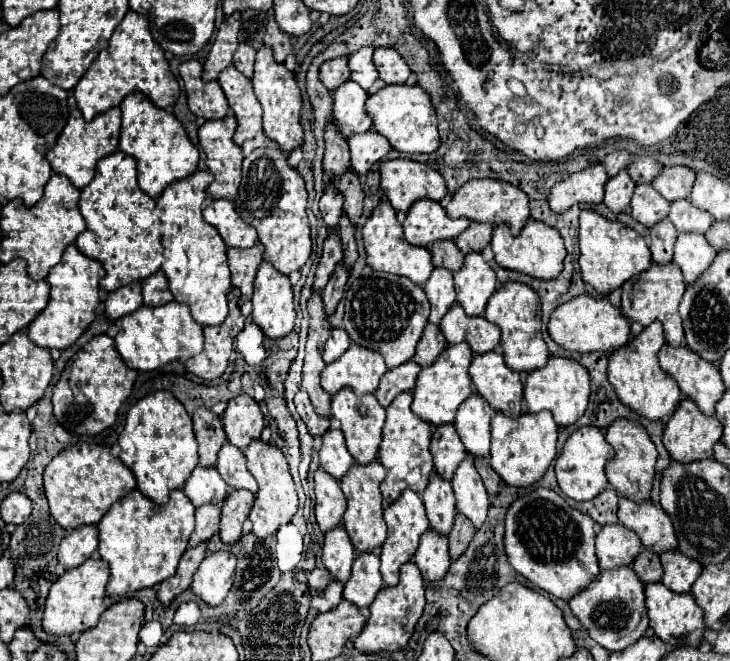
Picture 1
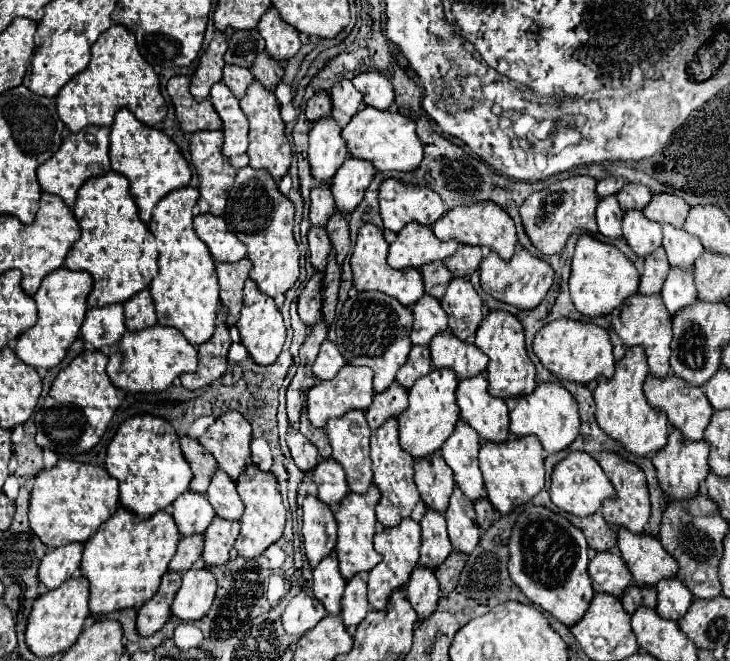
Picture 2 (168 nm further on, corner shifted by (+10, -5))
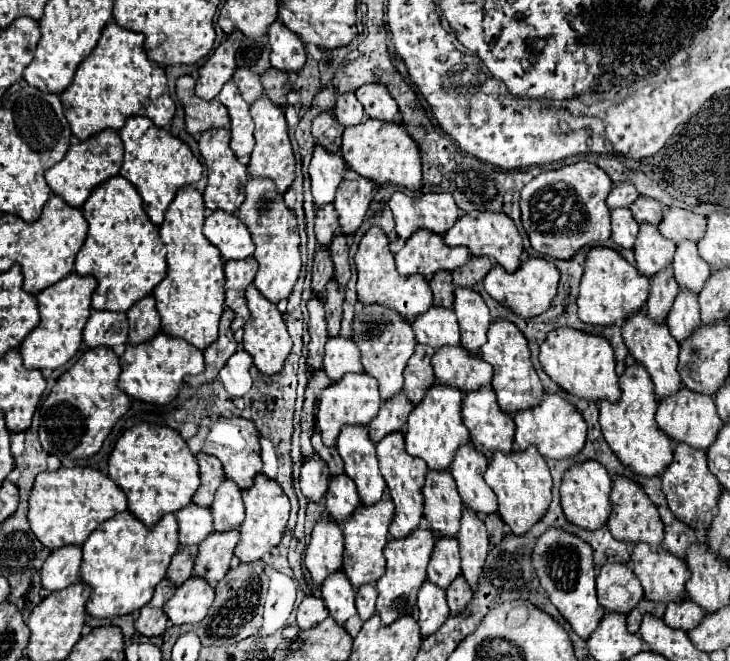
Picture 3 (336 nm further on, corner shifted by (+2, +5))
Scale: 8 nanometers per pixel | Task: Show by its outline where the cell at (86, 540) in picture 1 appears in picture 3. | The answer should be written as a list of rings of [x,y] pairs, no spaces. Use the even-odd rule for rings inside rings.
[[[66,546],[54,550],[42,566],[42,586],[50,592],[58,592],[80,580],[82,548]]]

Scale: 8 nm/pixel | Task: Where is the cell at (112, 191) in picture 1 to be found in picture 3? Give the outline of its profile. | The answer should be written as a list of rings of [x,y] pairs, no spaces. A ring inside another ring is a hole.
[[[112,176],[98,184],[82,206],[88,222],[88,236],[76,254],[76,272],[96,276],[98,286],[92,294],[92,308],[126,312],[142,296],[152,294],[154,286],[166,276],[166,258],[158,226],[142,210],[142,198],[134,184],[124,176]]]

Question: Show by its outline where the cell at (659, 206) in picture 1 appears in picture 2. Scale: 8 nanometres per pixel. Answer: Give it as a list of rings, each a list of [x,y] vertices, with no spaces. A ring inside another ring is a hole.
[[[640,210],[624,214],[624,240],[638,258],[650,256],[662,244],[662,228],[658,222],[648,222]]]

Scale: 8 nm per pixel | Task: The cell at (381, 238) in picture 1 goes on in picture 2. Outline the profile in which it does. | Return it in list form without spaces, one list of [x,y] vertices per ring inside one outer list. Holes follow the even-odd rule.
[[[368,224],[362,226],[358,232],[358,240],[350,258],[352,264],[352,274],[354,274],[354,288],[358,292],[368,292],[368,290],[376,290],[382,292],[398,302],[402,302],[402,306],[410,308],[414,306],[422,296],[424,296],[424,282],[420,278],[418,270],[392,270],[386,262],[388,256],[388,242],[382,236],[382,230],[378,230],[376,226]]]

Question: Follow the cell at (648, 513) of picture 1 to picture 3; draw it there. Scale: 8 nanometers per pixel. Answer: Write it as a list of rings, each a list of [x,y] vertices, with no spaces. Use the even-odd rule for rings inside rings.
[[[636,542],[630,566],[644,586],[644,596],[652,602],[672,602],[686,596],[688,564],[660,546],[656,552],[644,542]]]

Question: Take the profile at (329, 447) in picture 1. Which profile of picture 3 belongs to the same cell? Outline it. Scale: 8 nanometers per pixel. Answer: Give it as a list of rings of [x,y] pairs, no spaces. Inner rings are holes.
[[[330,476],[330,484],[326,490],[326,506],[328,514],[336,522],[344,522],[360,504],[360,496],[356,492],[356,484],[346,476]]]

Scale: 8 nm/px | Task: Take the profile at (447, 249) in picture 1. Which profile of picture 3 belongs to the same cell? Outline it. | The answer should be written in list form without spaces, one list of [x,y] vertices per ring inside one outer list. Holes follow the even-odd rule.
[[[436,272],[430,278],[430,288],[434,292],[434,304],[450,308],[454,302],[454,284],[452,284],[452,272]]]

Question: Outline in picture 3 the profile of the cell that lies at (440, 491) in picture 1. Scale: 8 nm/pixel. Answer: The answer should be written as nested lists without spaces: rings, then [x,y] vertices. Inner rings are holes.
[[[438,536],[430,564],[428,564],[428,580],[438,584],[440,588],[448,588],[450,580],[460,574],[460,556],[458,556],[458,540],[454,536]]]

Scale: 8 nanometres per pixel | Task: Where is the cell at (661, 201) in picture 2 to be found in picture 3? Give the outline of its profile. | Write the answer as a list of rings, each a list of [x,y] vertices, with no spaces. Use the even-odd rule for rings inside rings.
[[[668,206],[664,210],[664,216],[662,216],[662,222],[658,224],[658,230],[670,238],[670,240],[676,240],[676,244],[680,240],[700,240],[704,236],[704,230],[706,230],[706,218],[692,212],[692,210],[686,210],[686,208],[680,208],[680,206]]]

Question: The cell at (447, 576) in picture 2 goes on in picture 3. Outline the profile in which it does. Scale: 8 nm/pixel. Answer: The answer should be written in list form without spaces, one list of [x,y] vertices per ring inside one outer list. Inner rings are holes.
[[[460,574],[460,576],[456,576],[456,578],[452,580],[452,584],[448,586],[446,596],[448,596],[450,614],[458,614],[458,612],[462,612],[462,608],[466,608],[466,604],[470,602],[472,588],[470,588],[470,584],[466,582],[466,578]]]

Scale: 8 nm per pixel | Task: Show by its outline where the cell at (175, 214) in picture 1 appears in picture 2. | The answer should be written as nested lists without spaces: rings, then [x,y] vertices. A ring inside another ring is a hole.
[[[190,186],[166,194],[154,208],[152,220],[148,222],[148,228],[156,238],[156,250],[160,254],[158,256],[158,276],[150,284],[150,294],[154,298],[158,324],[178,328],[192,346],[200,346],[206,340],[210,340],[210,336],[214,334],[214,320],[216,320],[216,310],[218,310],[218,282],[216,282],[214,258],[210,256],[204,242],[198,242],[200,238],[192,230],[192,218],[194,218],[192,208],[194,208],[198,196],[200,196],[198,190],[190,188]]]

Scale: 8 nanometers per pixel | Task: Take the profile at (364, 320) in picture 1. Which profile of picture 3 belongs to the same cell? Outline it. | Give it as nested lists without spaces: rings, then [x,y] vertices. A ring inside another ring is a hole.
[[[362,304],[356,318],[352,320],[352,342],[362,352],[364,370],[378,380],[382,400],[388,400],[400,392],[404,384],[404,366],[408,364],[408,358],[414,354],[414,348],[418,344],[412,332],[412,322],[384,304]]]

